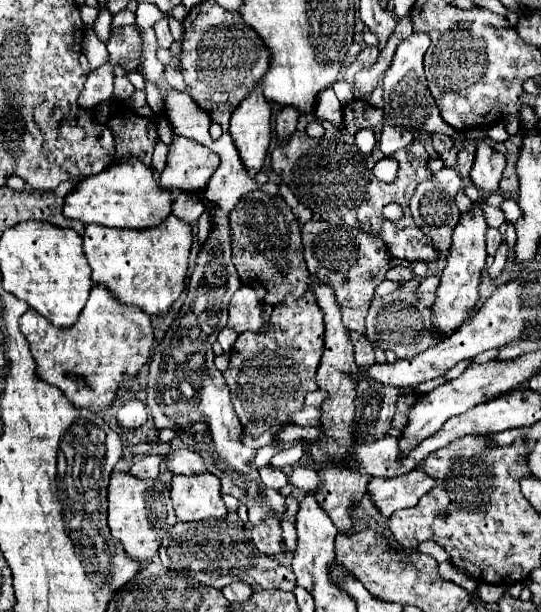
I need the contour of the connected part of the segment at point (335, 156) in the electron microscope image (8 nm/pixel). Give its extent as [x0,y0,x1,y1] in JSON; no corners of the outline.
[272,100,438,262]

